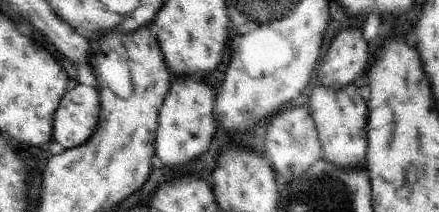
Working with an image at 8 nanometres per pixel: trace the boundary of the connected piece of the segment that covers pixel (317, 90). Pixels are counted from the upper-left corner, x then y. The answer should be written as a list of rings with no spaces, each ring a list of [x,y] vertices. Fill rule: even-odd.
[[[318,82],[309,97],[308,106],[316,123],[319,141],[324,149],[323,158],[334,164],[339,163],[343,168],[365,167],[366,149],[368,148],[366,127],[369,121],[369,106],[363,101],[355,82],[345,84],[337,89]]]

